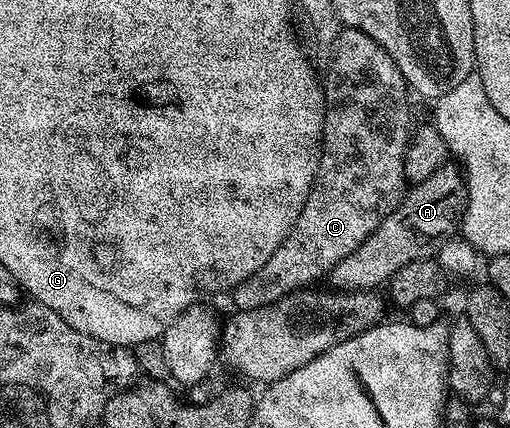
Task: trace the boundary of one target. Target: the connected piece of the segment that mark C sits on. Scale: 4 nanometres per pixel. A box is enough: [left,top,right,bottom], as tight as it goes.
[229,27,413,311]

